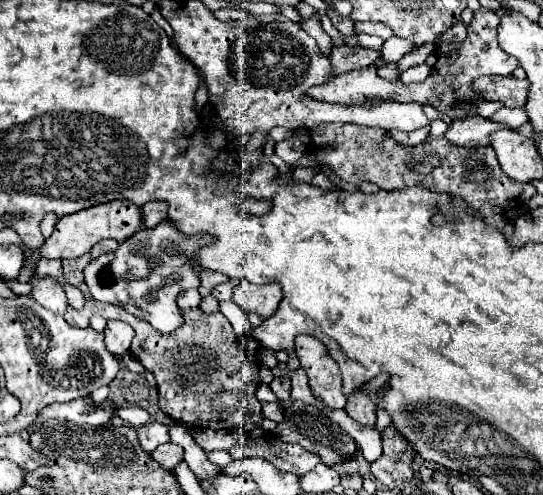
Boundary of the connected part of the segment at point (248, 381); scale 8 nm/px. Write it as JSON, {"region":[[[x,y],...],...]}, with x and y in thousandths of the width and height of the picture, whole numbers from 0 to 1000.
{"region":[[[190,485],[190,489],[175,493],[171,505],[164,505],[149,521],[116,525],[120,562],[127,566],[127,574],[149,582],[153,594],[157,594],[153,626],[142,630],[134,622],[123,622],[120,646],[138,663],[164,659],[164,642],[171,634],[182,634],[182,638],[190,638],[197,646],[212,642],[212,646],[234,651],[249,667],[241,715],[274,752],[282,752],[282,760],[289,768],[289,788],[293,788],[293,824],[311,844],[319,844],[319,848],[326,848],[333,857],[344,857],[352,865],[370,865],[370,869],[378,869],[378,865],[396,865],[396,869],[403,869],[403,865],[440,865],[451,853],[451,836],[444,828],[436,828],[436,832],[422,832],[418,844],[414,844],[414,840],[392,832],[389,808],[381,808],[381,796],[389,804],[400,792],[444,788],[459,808],[470,808],[470,788],[477,780],[477,731],[473,731],[473,719],[455,715],[455,707],[433,683],[425,651],[407,630],[374,634],[366,622],[341,626],[337,630],[337,659],[311,671],[311,675],[297,675],[282,659],[274,659],[267,646],[249,642],[245,634],[230,630],[227,622],[171,606],[157,570],[153,570],[149,549],[171,521],[212,505],[215,497],[219,493],[212,485]]]}

